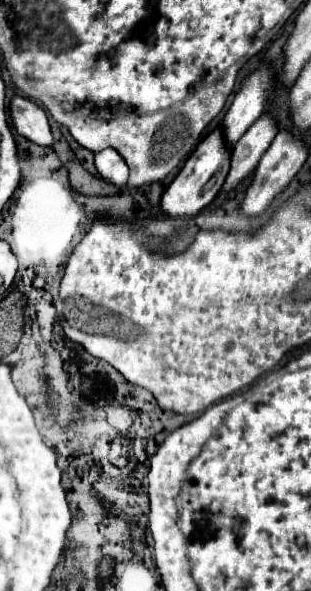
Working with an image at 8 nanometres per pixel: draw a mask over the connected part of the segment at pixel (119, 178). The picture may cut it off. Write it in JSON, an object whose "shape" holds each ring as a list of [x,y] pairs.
{"shape":[[[104,149],[96,155],[96,171],[116,187],[124,187],[128,181],[128,165],[114,149]]]}

